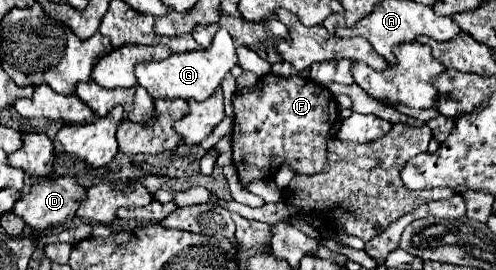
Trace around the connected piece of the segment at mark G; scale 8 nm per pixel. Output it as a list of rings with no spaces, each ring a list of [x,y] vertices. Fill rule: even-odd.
[[[217,30],[213,42],[205,50],[193,50],[193,52],[183,52],[183,54],[171,54],[165,60],[151,60],[151,62],[137,62],[135,66],[135,78],[139,86],[143,86],[155,100],[157,98],[195,98],[195,100],[205,100],[213,94],[213,90],[221,84],[225,74],[237,64],[237,54],[235,54],[235,44],[233,38],[229,36],[227,30]]]

